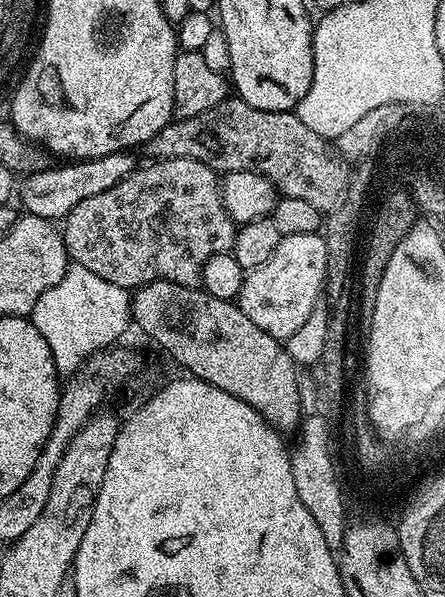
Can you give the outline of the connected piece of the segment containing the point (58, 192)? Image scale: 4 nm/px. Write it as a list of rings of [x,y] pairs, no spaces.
[[[131,151],[111,152],[102,158],[60,162],[57,168],[41,167],[39,170],[23,177],[24,185],[19,185],[18,200],[24,203],[23,211],[30,216],[46,218],[53,222],[63,221],[64,217],[78,206],[85,198],[94,198],[94,194],[102,194],[102,190],[110,190],[110,186],[118,186],[122,178],[126,178],[137,167]]]

